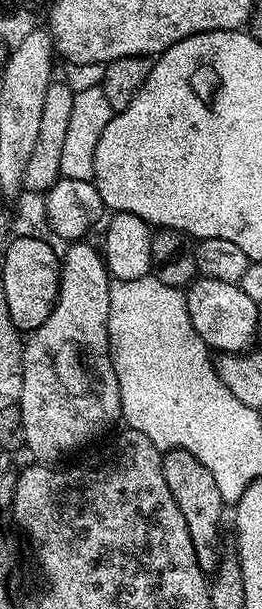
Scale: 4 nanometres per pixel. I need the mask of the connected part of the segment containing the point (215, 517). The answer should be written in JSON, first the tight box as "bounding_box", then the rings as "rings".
{"bounding_box":[161,449,227,571],"rings":[[[166,449],[161,458],[163,463],[163,479],[167,479],[167,487],[171,487],[171,495],[175,495],[175,503],[183,515],[183,523],[187,525],[187,535],[191,537],[191,547],[195,549],[195,559],[204,571],[213,571],[219,564],[217,557],[217,540],[221,537],[221,516],[227,509],[226,502],[219,495],[219,487],[215,487],[215,478],[211,471],[191,455],[191,451],[182,449]]]}

